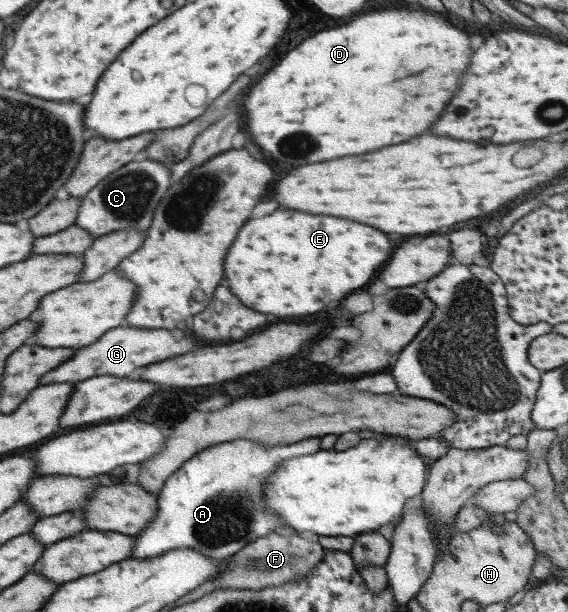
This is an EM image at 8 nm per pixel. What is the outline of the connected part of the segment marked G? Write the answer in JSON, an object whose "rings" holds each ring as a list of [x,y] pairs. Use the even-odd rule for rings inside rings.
{"rings":[[[116,327],[112,331],[106,331],[96,343],[82,347],[76,351],[74,357],[70,357],[64,365],[56,367],[54,371],[48,371],[42,376],[42,383],[38,385],[50,385],[50,383],[76,383],[94,375],[116,375],[116,377],[126,377],[138,367],[164,361],[174,355],[188,353],[196,347],[196,339],[192,337],[182,337],[182,339],[170,339],[170,331],[160,331],[160,329],[134,329],[134,327]]]}

